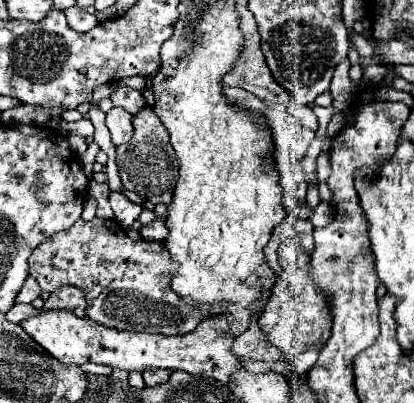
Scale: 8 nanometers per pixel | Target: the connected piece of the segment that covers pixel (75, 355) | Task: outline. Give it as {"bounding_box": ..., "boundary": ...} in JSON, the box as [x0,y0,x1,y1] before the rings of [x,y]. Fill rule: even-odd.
{"bounding_box":[21,309,239,385],"boundary":[[[55,309],[41,311],[35,317],[21,321],[25,333],[39,343],[51,357],[61,363],[99,363],[109,365],[113,369],[125,371],[145,371],[145,369],[171,369],[171,371],[187,371],[193,375],[201,375],[207,379],[215,379],[223,385],[229,385],[231,375],[239,369],[239,357],[231,353],[233,341],[225,341],[225,337],[217,337],[217,325],[213,321],[201,321],[191,333],[177,337],[161,337],[147,335],[135,331],[119,331],[103,327],[89,317],[77,317],[71,311]]]}

